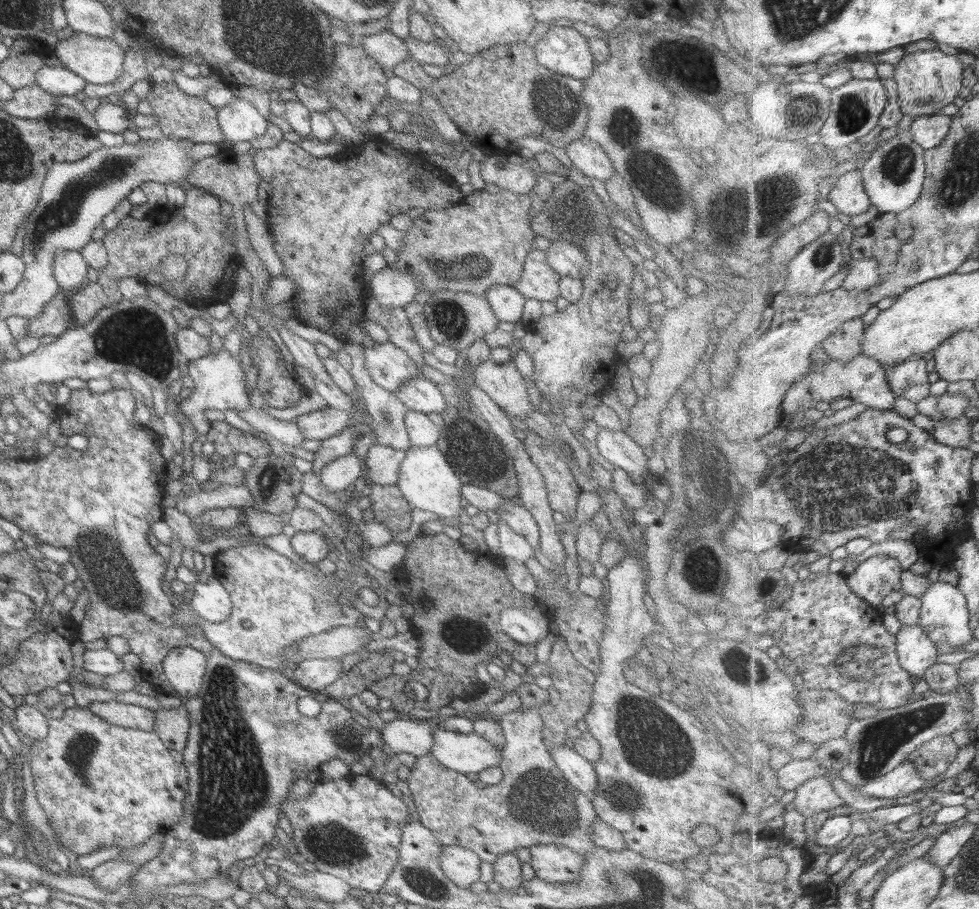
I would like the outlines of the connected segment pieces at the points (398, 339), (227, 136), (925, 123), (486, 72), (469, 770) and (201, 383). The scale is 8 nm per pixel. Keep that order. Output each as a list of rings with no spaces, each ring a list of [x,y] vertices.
[[[368,299],[362,313],[363,319],[370,320],[383,328],[389,335],[388,342],[403,350],[405,356],[417,366],[421,368],[423,363],[423,350],[417,345],[414,334],[409,326],[409,320],[401,308],[391,308],[385,310],[379,304],[375,304],[373,300]]]
[[[235,96],[229,104],[216,110],[216,121],[226,142],[261,142],[267,119],[244,100]]]
[[[943,114],[915,117],[909,130],[913,140],[925,150],[939,146],[950,134],[952,117]]]
[[[517,41],[514,43],[495,45],[486,49],[483,49],[479,53],[475,53],[471,56],[468,62],[461,64],[461,66],[455,66],[454,69],[447,74],[440,75],[438,78],[429,77],[418,62],[415,62],[412,57],[400,62],[397,66],[392,68],[392,73],[403,80],[409,82],[409,84],[415,85],[419,90],[426,90],[431,96],[436,98],[439,103],[439,107],[447,114],[460,132],[465,135],[471,144],[477,146],[482,152],[485,153],[501,153],[503,156],[512,154],[514,152],[521,152],[516,150],[516,140],[520,140],[523,137],[539,138],[543,140],[548,146],[555,146],[555,148],[564,148],[564,146],[571,140],[577,140],[582,137],[582,130],[586,123],[587,110],[581,100],[582,93],[582,81],[573,80],[568,76],[561,76],[557,73],[551,72],[546,68],[543,68],[535,59],[532,47],[528,47],[524,41]]]
[[[434,722],[432,727],[432,745],[430,755],[445,769],[458,774],[478,774],[485,768],[493,768],[499,766],[500,751],[489,744],[482,736],[477,736],[476,733],[458,733],[455,731],[445,730],[437,727]]]
[[[221,348],[216,354],[206,355],[202,358],[187,362],[187,378],[191,378],[193,389],[187,398],[178,403],[182,415],[191,424],[197,436],[206,435],[210,428],[203,412],[205,410],[247,410],[250,406],[247,393],[245,393],[245,374],[238,359],[233,359],[227,350]]]

